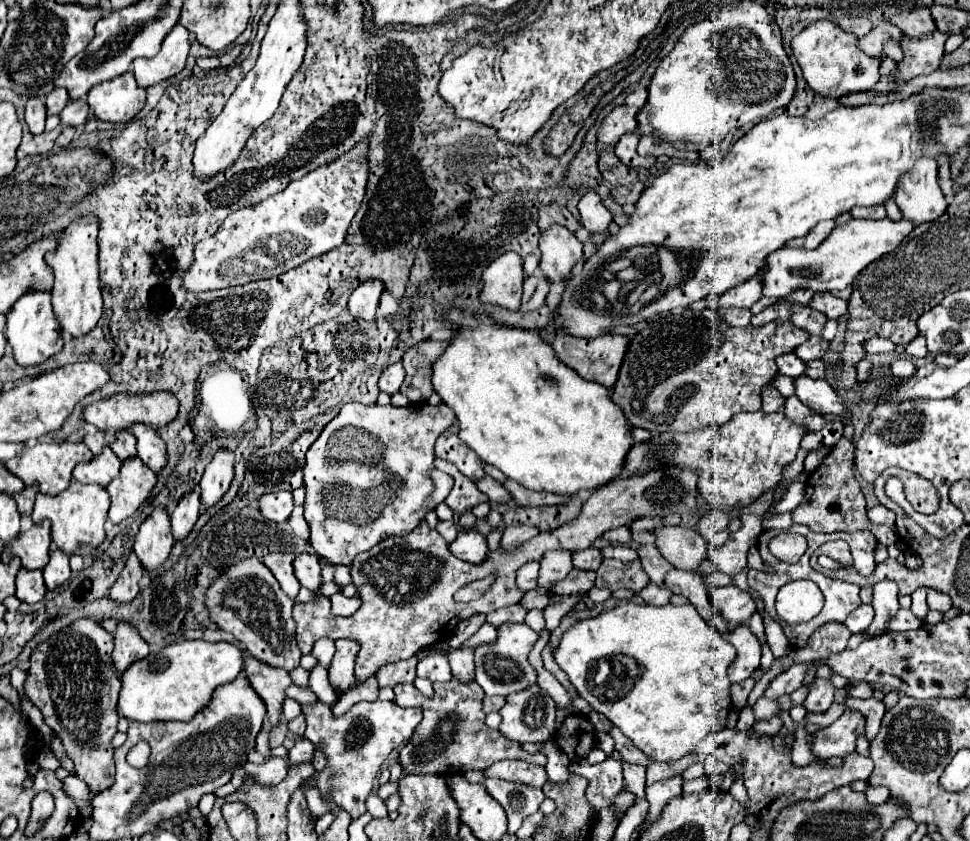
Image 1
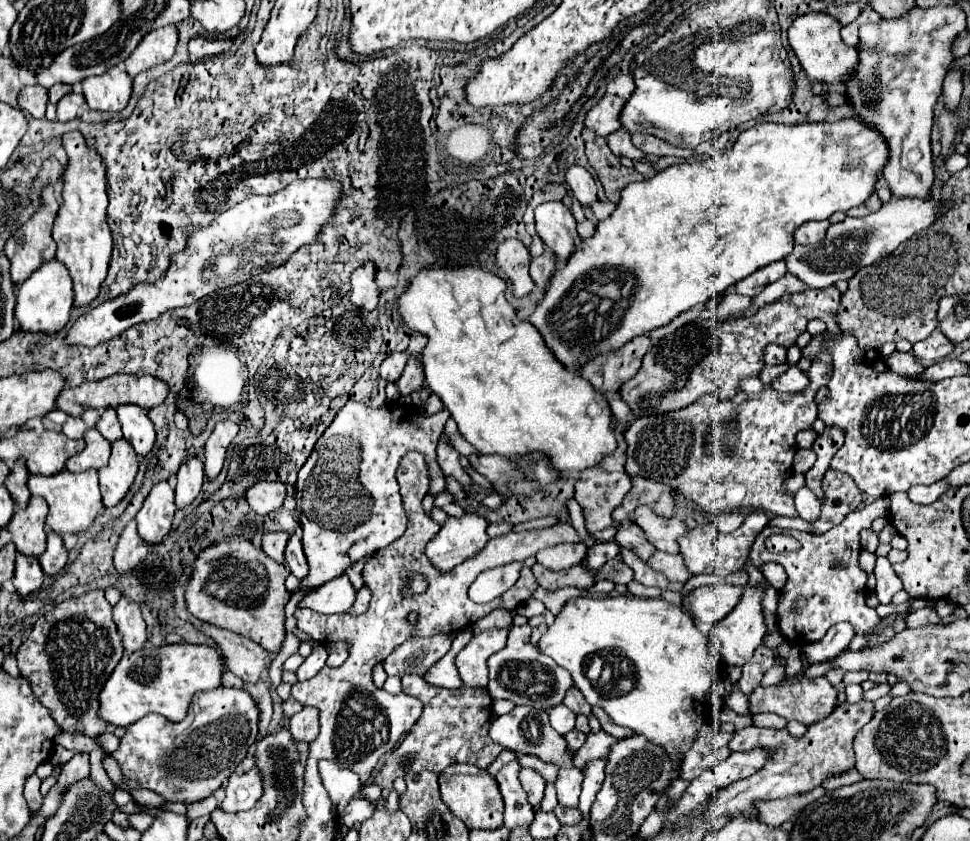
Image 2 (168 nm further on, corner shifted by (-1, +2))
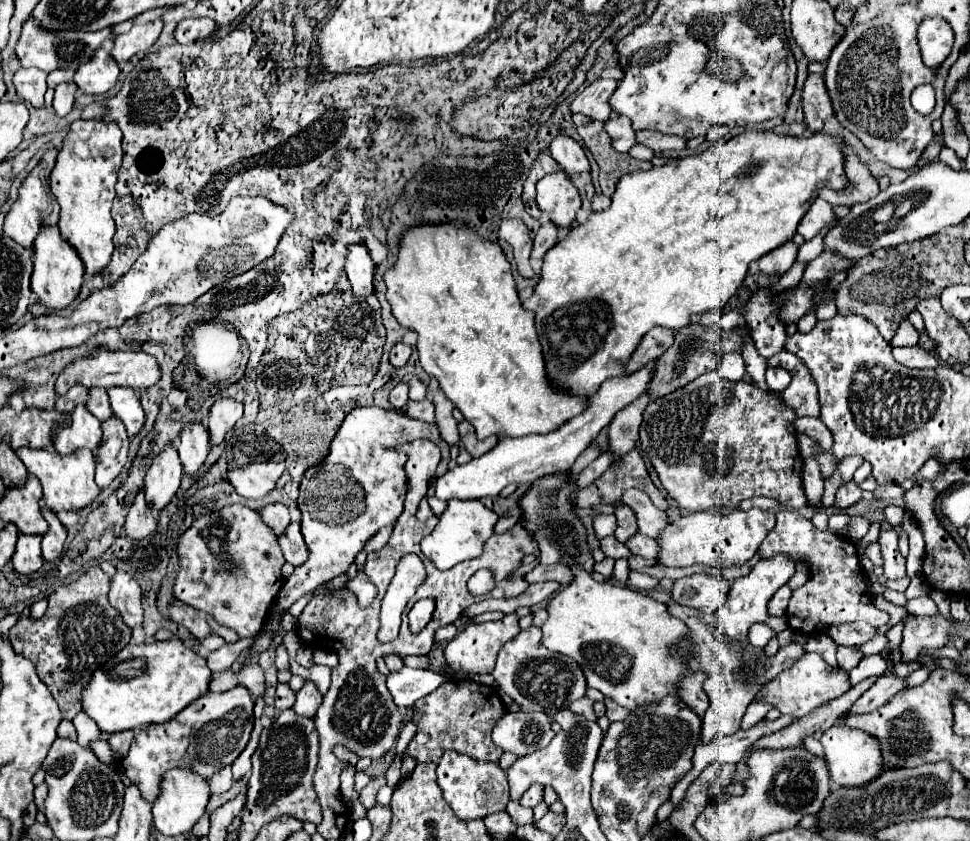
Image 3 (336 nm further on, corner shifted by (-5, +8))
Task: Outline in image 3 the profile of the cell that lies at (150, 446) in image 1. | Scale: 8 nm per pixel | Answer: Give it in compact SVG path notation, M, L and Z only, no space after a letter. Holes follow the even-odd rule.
M113 387L107 393L115 417L119 417L125 423L127 433L133 439L145 425L145 411L141 409L141 393L129 387Z

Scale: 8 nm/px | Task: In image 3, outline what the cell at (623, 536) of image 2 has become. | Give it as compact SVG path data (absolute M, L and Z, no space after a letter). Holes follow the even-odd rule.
M617 505L617 511L615 511L615 517L617 517L617 529L615 529L615 537L625 543L629 537L633 537L633 533L637 533L637 519L635 519L635 513L631 507L627 505Z

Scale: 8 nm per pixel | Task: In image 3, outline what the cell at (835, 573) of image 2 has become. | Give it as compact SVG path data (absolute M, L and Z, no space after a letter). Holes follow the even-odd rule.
M779 511L773 531L769 531L757 553L761 559L781 553L793 559L809 561L811 577L803 587L793 591L787 607L787 625L795 633L811 635L815 631L853 621L867 621L873 627L883 627L889 623L889 613L871 605L871 595L867 593L867 581L859 565L857 549L847 537L839 539L835 533L813 529L813 523L797 511Z

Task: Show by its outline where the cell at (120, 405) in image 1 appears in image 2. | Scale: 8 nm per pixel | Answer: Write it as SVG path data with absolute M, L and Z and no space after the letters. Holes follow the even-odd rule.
M117 373L117 375L111 375L107 379L85 381L79 387L65 387L57 397L57 407L73 417L81 415L87 407L101 411L101 407L117 407L121 403L133 403L133 405L141 405L141 407L149 409L149 407L155 407L161 401L165 401L167 393L169 393L167 383L157 379L157 377L151 377L151 375L139 377L139 375L131 375L131 373Z

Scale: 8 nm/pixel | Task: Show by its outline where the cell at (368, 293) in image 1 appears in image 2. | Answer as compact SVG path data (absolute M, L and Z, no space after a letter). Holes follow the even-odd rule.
M371 261L351 273L351 303L367 311L377 309L379 289L375 283L375 265Z

